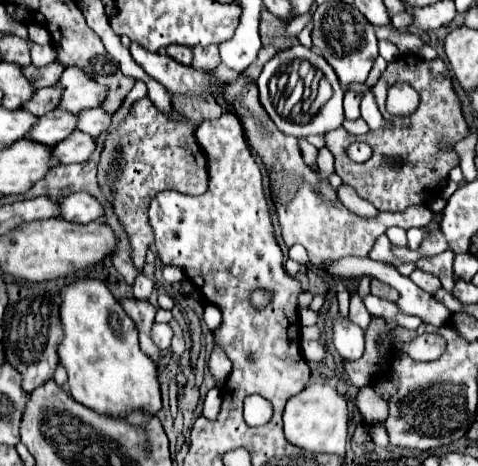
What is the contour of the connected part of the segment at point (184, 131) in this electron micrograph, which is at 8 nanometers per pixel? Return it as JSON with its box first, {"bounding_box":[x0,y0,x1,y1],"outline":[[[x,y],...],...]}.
{"bounding_box":[98,97,224,300],"outline":[[[150,97],[138,99],[116,131],[108,133],[98,163],[100,191],[114,205],[114,213],[130,241],[130,257],[138,271],[132,289],[138,300],[147,300],[154,287],[142,272],[146,251],[154,241],[152,227],[148,225],[148,205],[162,189],[174,189],[186,195],[202,195],[208,189],[206,157],[194,133],[204,119],[216,119],[224,113],[224,107],[214,99],[172,99],[172,105],[188,121],[172,121],[150,101]]]}

